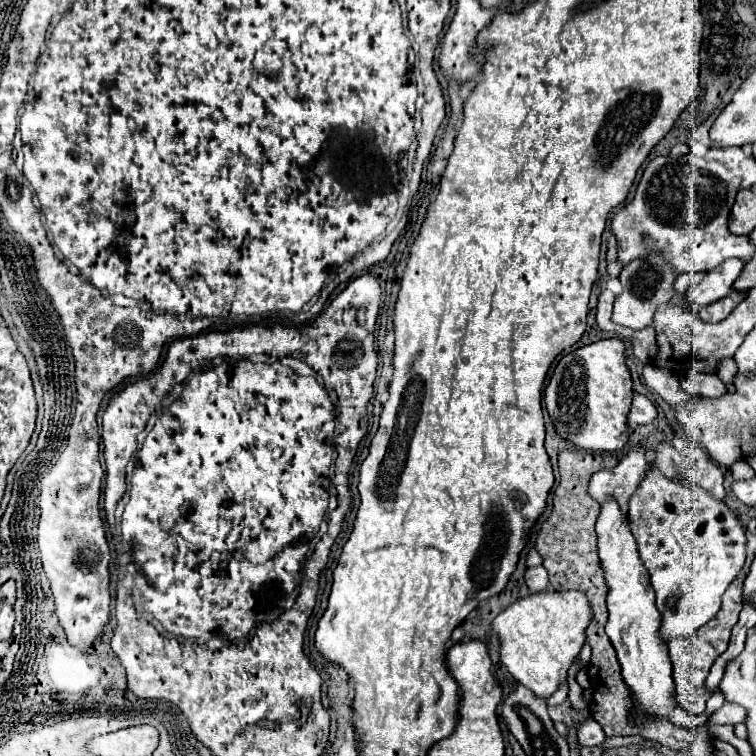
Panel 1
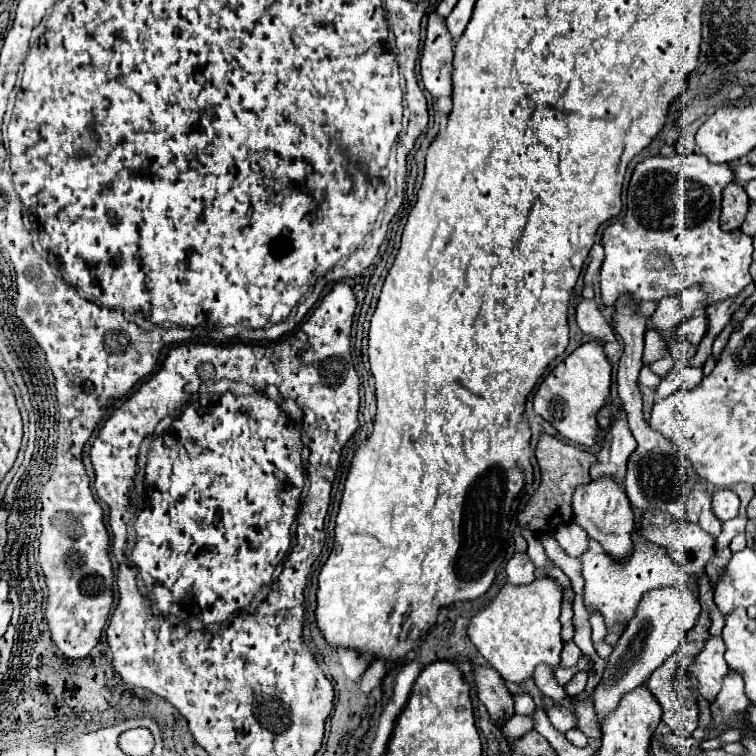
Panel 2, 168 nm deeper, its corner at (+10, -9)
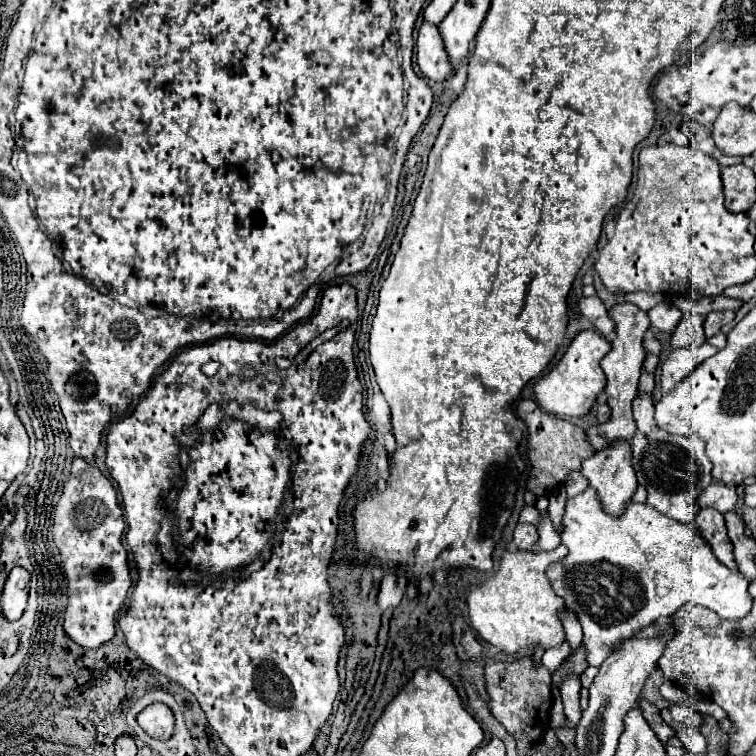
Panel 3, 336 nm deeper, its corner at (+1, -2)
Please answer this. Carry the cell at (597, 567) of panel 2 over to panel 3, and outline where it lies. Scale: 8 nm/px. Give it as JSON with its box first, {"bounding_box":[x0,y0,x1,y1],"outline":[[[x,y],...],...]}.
{"bounding_box":[545,488,751,666],"outline":[[[587,488],[579,496],[567,498],[561,526],[561,544],[567,546],[569,554],[565,556],[565,560],[549,564],[545,574],[549,576],[549,582],[553,584],[557,596],[565,600],[565,606],[579,616],[585,634],[583,642],[587,646],[589,666],[601,666],[603,660],[611,654],[609,646],[613,642],[631,638],[633,632],[659,618],[669,618],[685,602],[701,604],[727,620],[743,618],[751,610],[751,596],[747,592],[745,576],[725,568],[713,556],[709,544],[705,544],[705,540],[691,526],[659,516],[657,510],[645,504],[629,502],[621,516],[609,516],[601,508],[597,492],[593,492],[593,488]]]}

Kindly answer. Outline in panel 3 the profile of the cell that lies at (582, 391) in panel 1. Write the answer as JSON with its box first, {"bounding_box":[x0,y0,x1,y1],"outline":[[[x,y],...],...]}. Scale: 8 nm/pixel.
{"bounding_box":[533,330,611,416],"outline":[[[581,330],[567,346],[561,360],[533,384],[539,406],[557,416],[585,416],[595,404],[597,394],[605,388],[605,374],[601,370],[601,358],[611,350],[611,344],[595,330]]]}

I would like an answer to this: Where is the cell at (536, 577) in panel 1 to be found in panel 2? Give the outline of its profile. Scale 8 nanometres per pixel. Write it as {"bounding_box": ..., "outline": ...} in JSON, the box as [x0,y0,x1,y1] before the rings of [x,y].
{"bounding_box":[506,553,536,585],"outline":[[[526,553],[514,555],[508,565],[506,565],[506,573],[508,573],[508,581],[516,583],[516,585],[524,585],[524,583],[532,583],[532,579],[536,579],[534,575],[536,567],[530,561],[530,557]]]}

